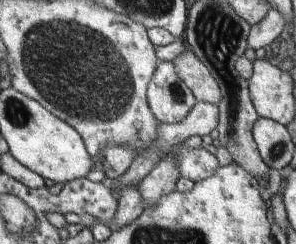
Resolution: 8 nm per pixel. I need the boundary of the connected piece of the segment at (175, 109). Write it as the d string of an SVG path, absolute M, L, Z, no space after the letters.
M161 61L147 90L153 116L161 123L182 122L198 102L177 75L173 61Z

